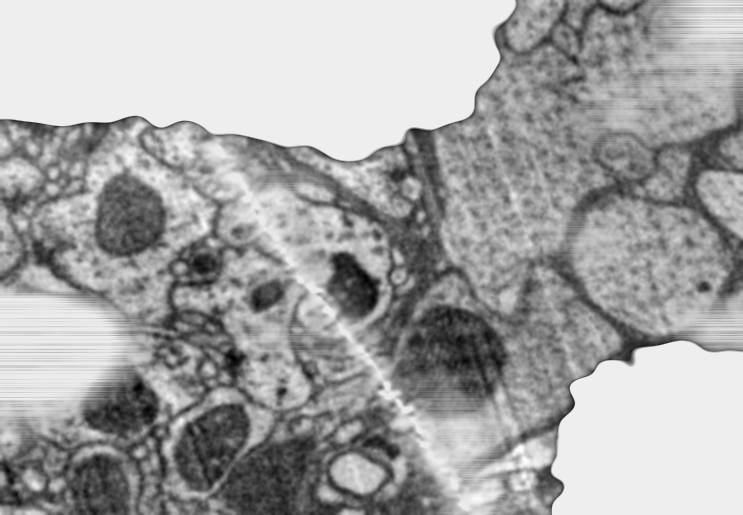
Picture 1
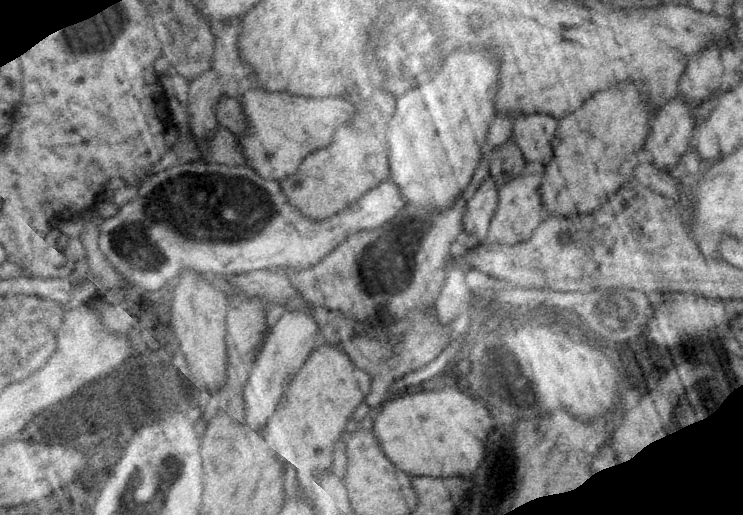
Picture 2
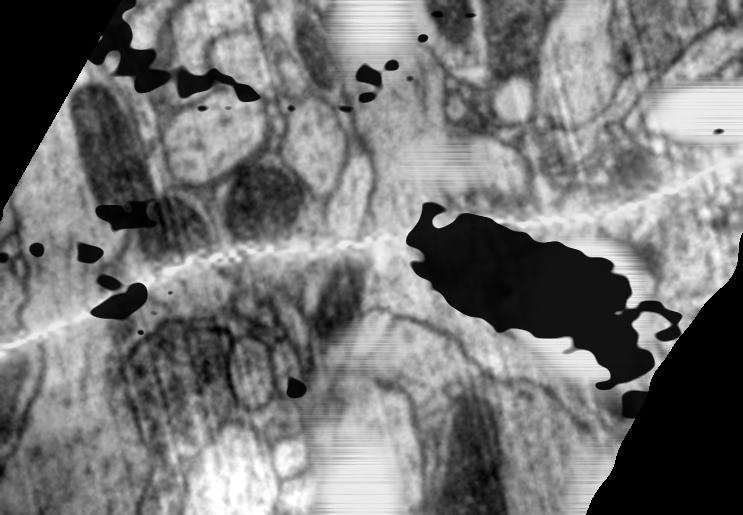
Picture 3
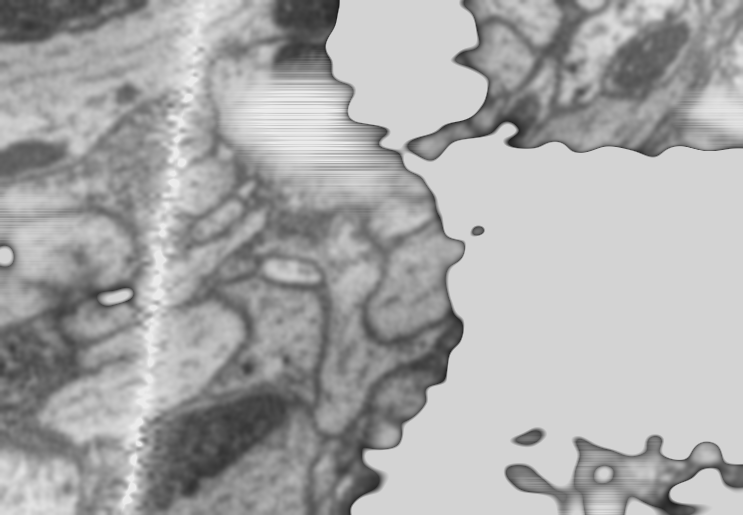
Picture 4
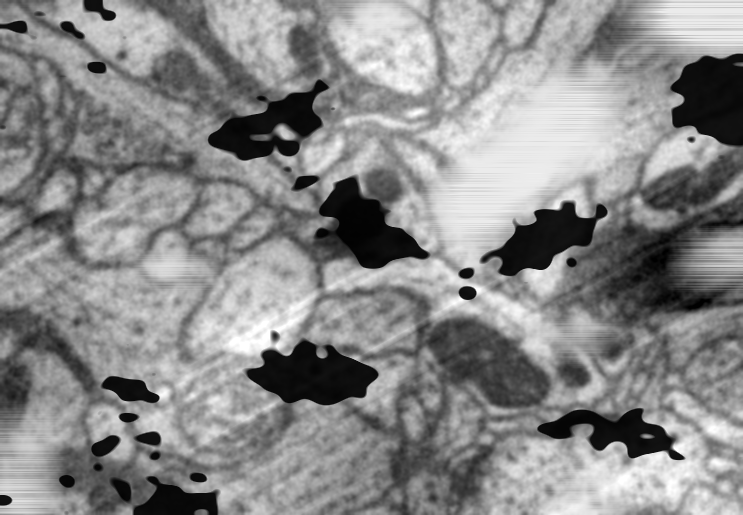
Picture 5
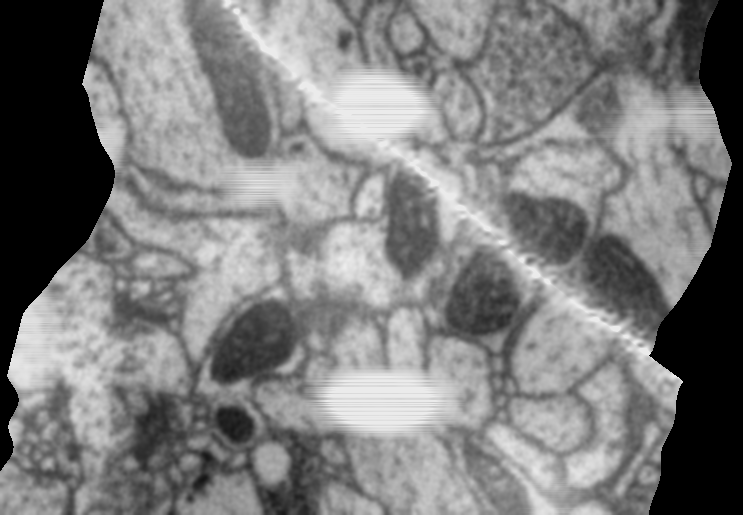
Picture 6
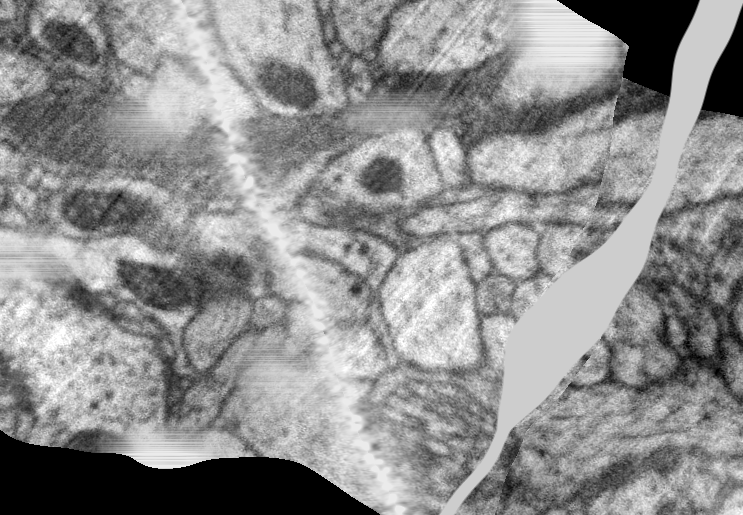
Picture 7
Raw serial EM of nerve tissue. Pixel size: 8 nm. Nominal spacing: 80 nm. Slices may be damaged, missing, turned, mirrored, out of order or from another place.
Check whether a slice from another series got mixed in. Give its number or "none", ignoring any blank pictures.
1

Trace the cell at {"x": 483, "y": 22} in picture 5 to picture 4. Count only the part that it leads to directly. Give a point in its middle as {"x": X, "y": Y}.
{"x": 502, "y": 60}

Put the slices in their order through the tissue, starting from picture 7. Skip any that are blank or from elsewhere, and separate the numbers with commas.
7, 5, 2, 6, 3, 4

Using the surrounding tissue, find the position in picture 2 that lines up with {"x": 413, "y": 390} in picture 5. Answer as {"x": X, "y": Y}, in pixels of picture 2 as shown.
{"x": 255, "y": 147}

